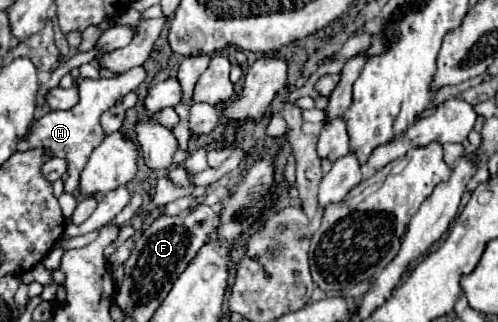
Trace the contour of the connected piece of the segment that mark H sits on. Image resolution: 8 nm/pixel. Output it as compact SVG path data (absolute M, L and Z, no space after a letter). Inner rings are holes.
M140 66L140 68L128 70L126 74L118 74L116 78L98 78L98 80L88 80L86 78L86 80L82 80L78 84L78 94L80 94L78 104L70 110L50 110L40 120L36 120L34 128L32 128L32 134L20 142L22 150L44 148L50 156L64 158L68 162L68 170L66 170L68 180L64 182L64 192L76 196L80 172L82 172L84 164L88 162L88 156L92 154L92 150L96 146L100 146L104 136L106 136L100 128L102 112L112 108L120 96L126 96L130 90L136 90L140 80L144 80L144 78L146 78L146 72Z

